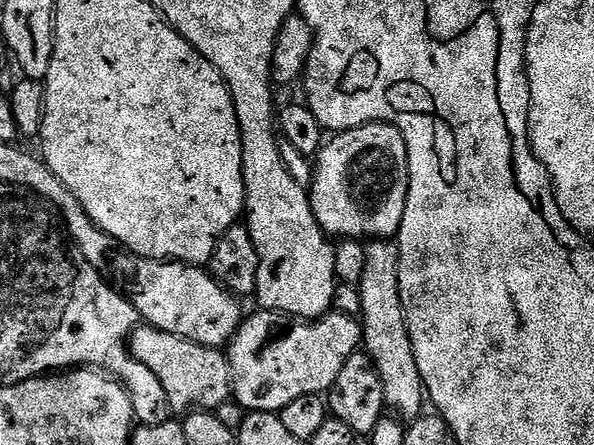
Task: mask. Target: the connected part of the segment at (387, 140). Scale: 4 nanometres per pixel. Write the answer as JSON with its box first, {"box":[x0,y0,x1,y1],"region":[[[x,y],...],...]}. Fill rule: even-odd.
{"box":[310,122,408,240],"region":[[[364,122],[359,126],[348,126],[345,132],[340,132],[336,137],[329,139],[324,147],[320,149],[314,160],[314,171],[310,185],[310,195],[312,198],[312,209],[314,218],[320,224],[320,229],[329,238],[343,238],[345,240],[387,240],[395,237],[399,233],[404,215],[406,214],[406,198],[408,197],[408,147],[402,138],[402,134],[393,124],[381,124],[379,122]]]}

